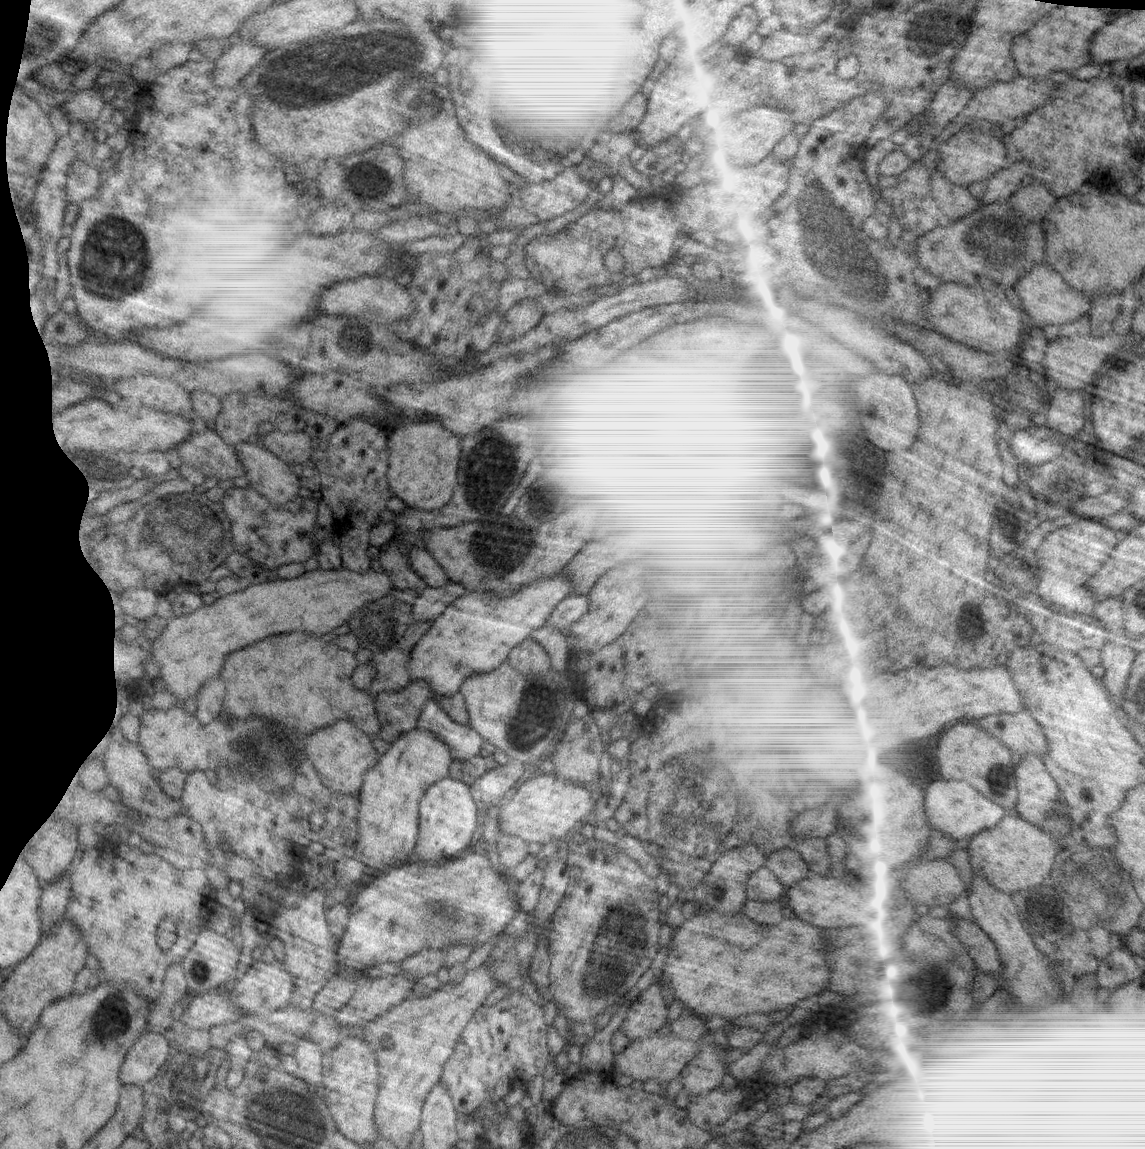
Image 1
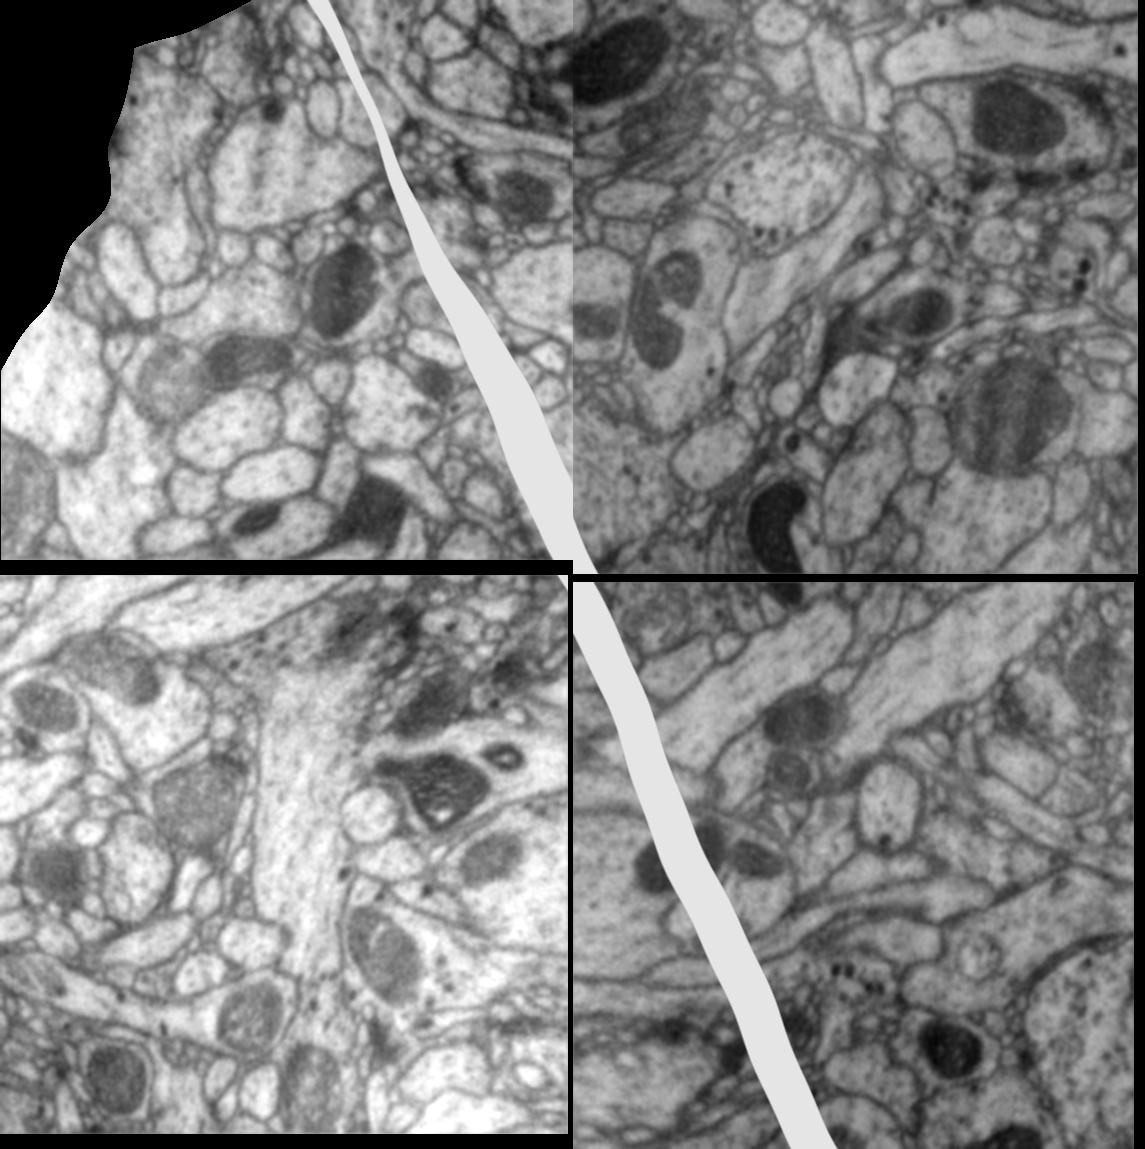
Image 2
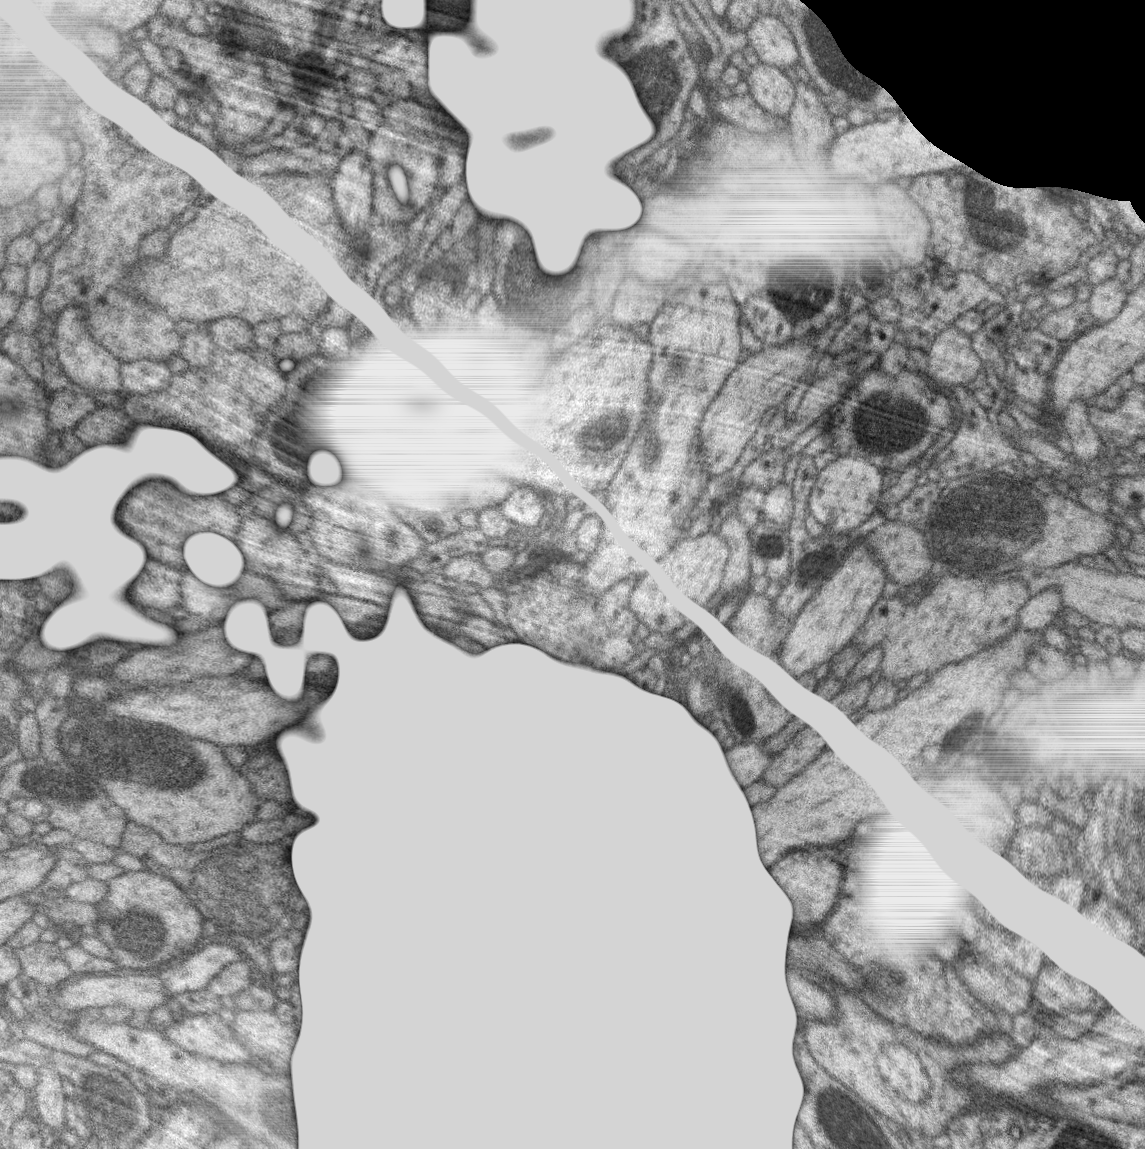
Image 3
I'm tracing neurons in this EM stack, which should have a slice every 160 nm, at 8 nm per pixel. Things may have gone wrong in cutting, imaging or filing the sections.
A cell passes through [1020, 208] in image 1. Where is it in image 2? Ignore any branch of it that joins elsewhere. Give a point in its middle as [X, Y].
[221, 1073]

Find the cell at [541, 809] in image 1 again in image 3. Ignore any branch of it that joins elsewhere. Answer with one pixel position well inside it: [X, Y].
[686, 580]

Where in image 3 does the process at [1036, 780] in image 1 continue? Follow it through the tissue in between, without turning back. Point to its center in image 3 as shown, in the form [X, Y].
[157, 587]

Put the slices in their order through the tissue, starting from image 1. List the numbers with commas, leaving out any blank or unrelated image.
1, 2, 3

